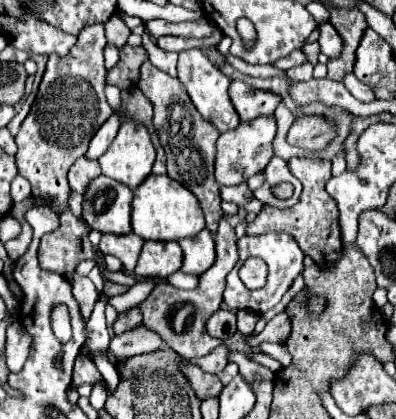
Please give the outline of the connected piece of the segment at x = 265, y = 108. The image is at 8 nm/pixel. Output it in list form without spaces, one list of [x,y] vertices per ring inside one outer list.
[[[232,80],[230,98],[242,122],[254,120],[258,116],[270,116],[280,104],[280,96],[264,90],[250,88],[242,80]]]

